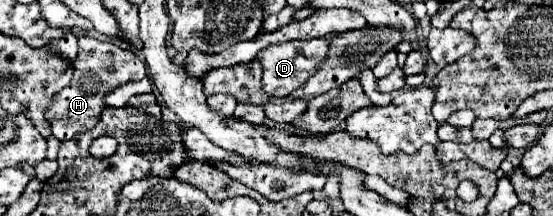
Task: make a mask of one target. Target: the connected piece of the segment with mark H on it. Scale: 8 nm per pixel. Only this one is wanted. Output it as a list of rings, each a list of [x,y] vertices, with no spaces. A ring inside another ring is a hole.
[[[79,38],[79,54],[77,60],[73,62],[73,78],[71,82],[53,96],[53,102],[49,106],[49,120],[53,122],[51,130],[53,136],[57,136],[57,140],[69,140],[73,138],[77,132],[93,128],[97,124],[97,118],[101,116],[101,110],[105,108],[103,96],[113,90],[115,86],[123,84],[123,82],[133,82],[133,80],[141,80],[147,76],[147,66],[143,62],[143,58],[127,48],[119,48],[115,44],[107,44],[107,42],[87,42],[87,46],[83,46],[83,38]],[[89,44],[97,44],[93,46],[95,50],[91,50]],[[95,52],[95,54],[91,54]]]

